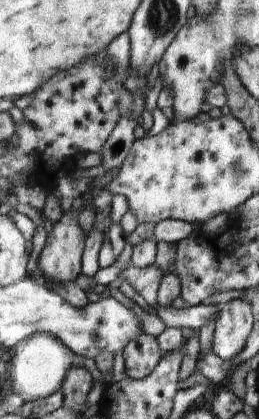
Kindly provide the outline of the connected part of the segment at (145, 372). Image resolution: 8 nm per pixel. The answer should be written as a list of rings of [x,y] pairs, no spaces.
[[[142,332],[123,349],[125,373],[133,380],[148,377],[163,356],[156,336]]]

